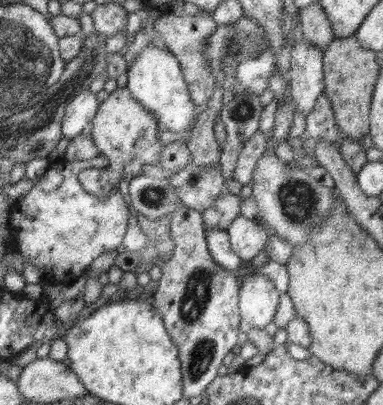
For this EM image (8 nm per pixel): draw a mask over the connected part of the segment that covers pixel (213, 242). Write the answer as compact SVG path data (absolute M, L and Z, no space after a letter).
M206 227L206 240L210 254L219 266L240 276L249 269L249 264L231 249L226 230Z

